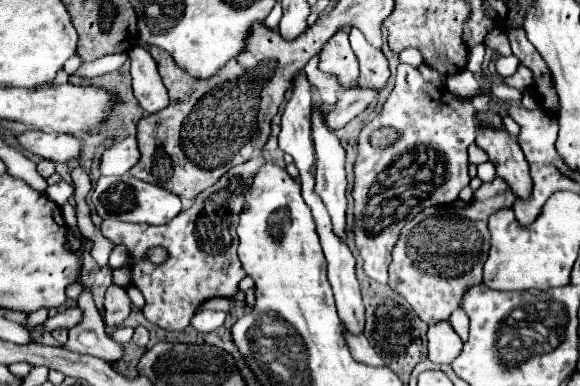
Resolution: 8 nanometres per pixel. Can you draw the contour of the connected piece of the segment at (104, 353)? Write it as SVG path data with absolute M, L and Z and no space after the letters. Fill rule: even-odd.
M85 288L85 292L81 294L81 298L77 300L79 308L83 310L83 318L77 326L73 326L69 330L69 342L65 344L67 350L71 352L79 352L79 354L89 354L89 356L97 356L101 360L113 362L113 360L121 360L121 346L117 342L113 342L107 332L105 332L105 324L101 314L97 312L93 300L91 300L91 292Z

